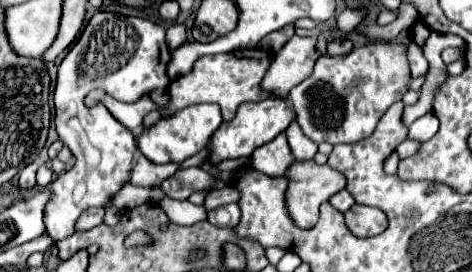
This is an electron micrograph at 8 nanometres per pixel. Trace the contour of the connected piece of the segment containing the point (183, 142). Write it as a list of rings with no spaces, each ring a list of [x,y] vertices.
[[[218,104],[188,106],[170,118],[158,120],[152,128],[142,130],[142,134],[138,136],[138,148],[148,160],[152,160],[156,164],[166,164],[166,162],[178,162],[180,164],[186,158],[200,152],[210,142],[212,134],[218,130],[220,124],[222,124],[222,116],[220,116]]]

